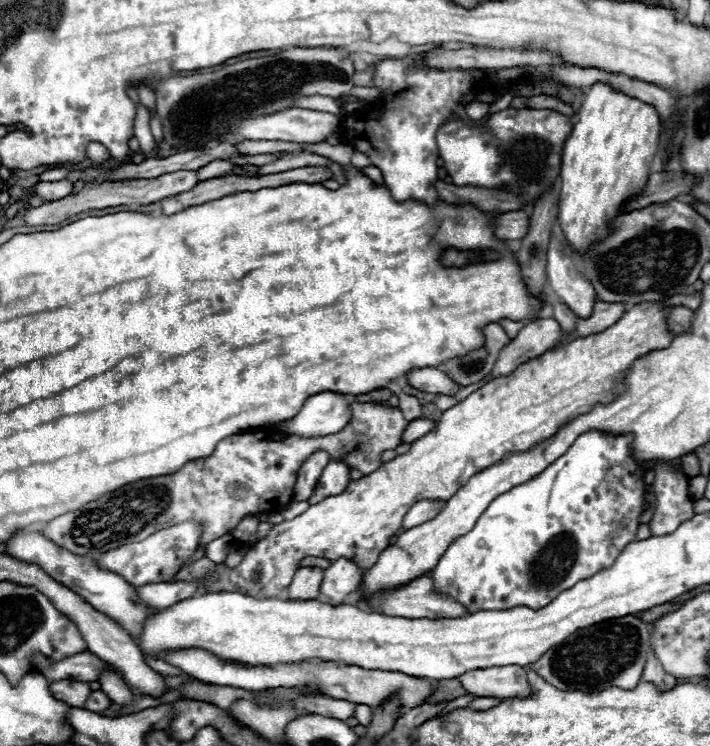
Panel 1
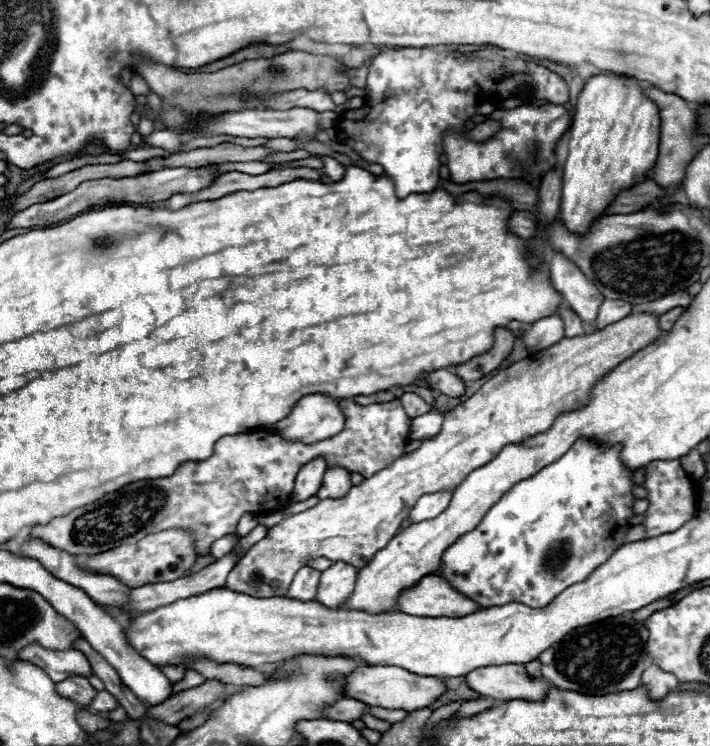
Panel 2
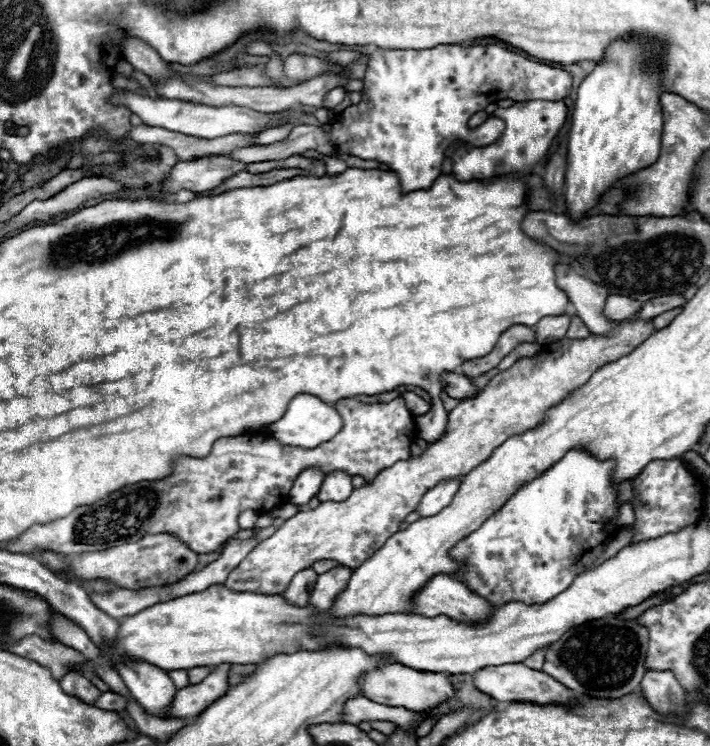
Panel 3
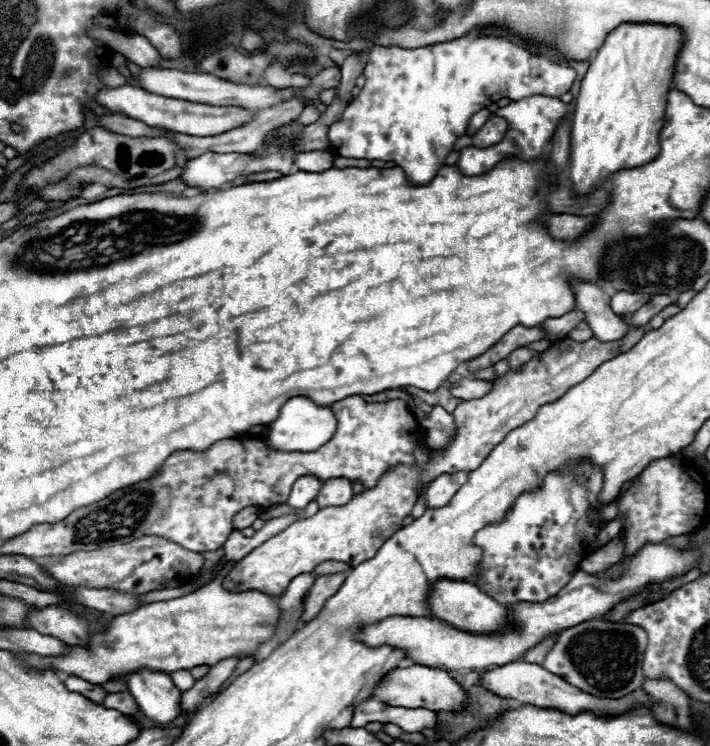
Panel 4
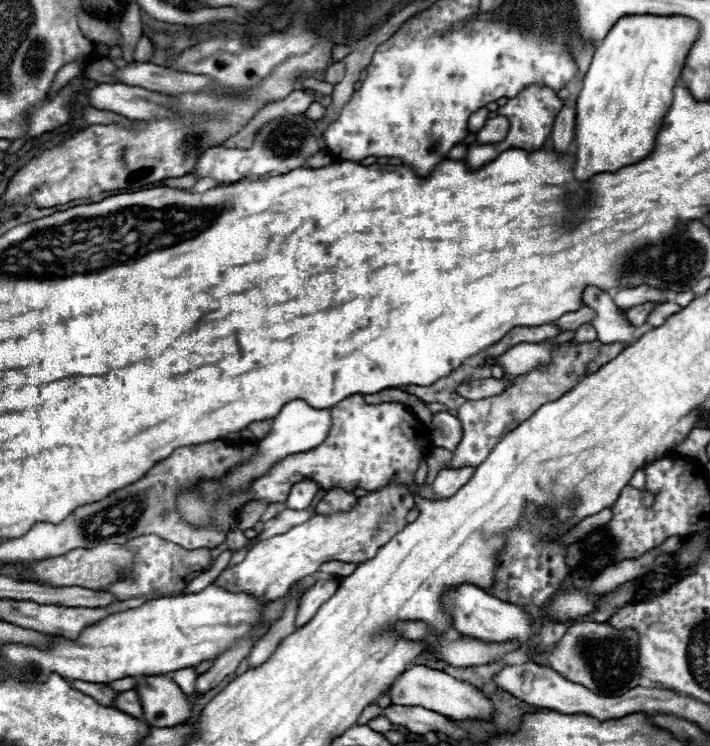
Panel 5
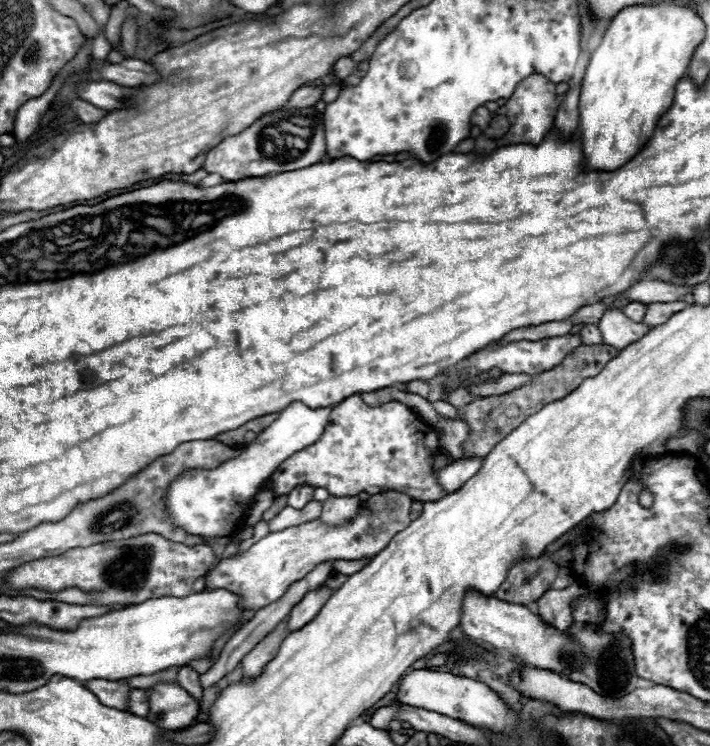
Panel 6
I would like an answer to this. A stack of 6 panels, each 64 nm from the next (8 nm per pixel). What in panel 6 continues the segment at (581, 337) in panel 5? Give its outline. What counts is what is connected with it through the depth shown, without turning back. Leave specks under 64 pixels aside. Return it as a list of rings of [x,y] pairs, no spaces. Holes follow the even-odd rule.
[[[586,324],[582,330],[580,330],[580,336],[582,336],[582,344],[602,344],[602,336],[600,336],[600,330],[596,324]]]

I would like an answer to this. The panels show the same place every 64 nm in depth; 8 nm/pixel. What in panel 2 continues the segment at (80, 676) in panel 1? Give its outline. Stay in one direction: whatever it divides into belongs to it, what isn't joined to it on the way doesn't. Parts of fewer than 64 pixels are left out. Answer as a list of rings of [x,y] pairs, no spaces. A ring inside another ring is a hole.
[[[30,644],[20,652],[20,658],[40,666],[54,682],[62,682],[66,680],[66,676],[74,676],[74,674],[86,678],[92,676],[92,666],[80,650],[54,652],[54,650],[44,650],[40,644]]]

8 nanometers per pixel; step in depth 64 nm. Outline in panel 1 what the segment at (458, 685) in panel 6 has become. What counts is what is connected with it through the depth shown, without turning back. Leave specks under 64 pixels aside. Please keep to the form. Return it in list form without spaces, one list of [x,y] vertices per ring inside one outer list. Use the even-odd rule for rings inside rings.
[[[184,648],[178,652],[164,652],[160,656],[164,662],[180,668],[184,674],[216,684],[216,686],[232,686],[244,690],[266,690],[266,688],[314,688],[316,692],[334,698],[334,700],[354,700],[356,704],[368,704],[374,708],[382,704],[388,696],[398,694],[404,708],[414,708],[426,700],[432,692],[432,684],[422,678],[406,676],[400,672],[384,672],[384,670],[364,670],[358,666],[344,666],[334,662],[300,662],[300,664],[274,664],[274,666],[248,666],[240,662],[218,660],[214,654],[202,648]]]

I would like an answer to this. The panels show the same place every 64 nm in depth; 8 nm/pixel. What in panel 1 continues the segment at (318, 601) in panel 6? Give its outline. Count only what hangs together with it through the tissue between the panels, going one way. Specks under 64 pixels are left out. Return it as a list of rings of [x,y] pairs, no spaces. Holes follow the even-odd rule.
[[[346,558],[332,560],[330,566],[324,570],[320,594],[334,602],[334,606],[338,606],[350,592],[354,592],[360,586],[362,576],[364,576],[362,568],[356,566],[352,560]]]

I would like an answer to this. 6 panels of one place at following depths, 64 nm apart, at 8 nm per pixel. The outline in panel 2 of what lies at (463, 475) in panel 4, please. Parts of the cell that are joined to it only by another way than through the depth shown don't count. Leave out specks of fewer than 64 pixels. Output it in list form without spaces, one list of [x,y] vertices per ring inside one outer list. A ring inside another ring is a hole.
[[[436,492],[436,494],[424,494],[416,504],[414,508],[410,510],[410,516],[408,520],[410,522],[422,522],[422,520],[430,520],[434,516],[438,516],[442,510],[448,508],[450,504],[450,498],[452,498],[452,492]]]

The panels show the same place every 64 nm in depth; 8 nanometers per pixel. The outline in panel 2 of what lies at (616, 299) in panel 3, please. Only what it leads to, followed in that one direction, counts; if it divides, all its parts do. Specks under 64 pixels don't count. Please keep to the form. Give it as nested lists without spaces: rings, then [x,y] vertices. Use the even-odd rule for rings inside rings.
[[[604,300],[598,308],[598,316],[596,316],[596,322],[594,326],[584,326],[586,332],[594,332],[594,330],[600,330],[600,328],[606,328],[622,318],[626,318],[628,314],[632,312],[632,304],[624,302],[624,300]]]

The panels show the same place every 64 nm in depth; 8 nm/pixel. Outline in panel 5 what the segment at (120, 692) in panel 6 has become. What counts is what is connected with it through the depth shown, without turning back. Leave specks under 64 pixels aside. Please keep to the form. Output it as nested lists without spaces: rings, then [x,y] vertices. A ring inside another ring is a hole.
[[[68,680],[68,682],[74,690],[92,696],[102,706],[110,706],[112,698],[118,694],[112,688],[108,688],[108,684],[92,684],[92,682],[84,682],[84,680]]]

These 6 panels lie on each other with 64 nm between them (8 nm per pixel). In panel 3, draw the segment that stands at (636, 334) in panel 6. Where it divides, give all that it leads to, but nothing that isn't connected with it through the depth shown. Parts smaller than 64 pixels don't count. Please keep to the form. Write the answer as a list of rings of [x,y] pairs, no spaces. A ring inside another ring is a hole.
[[[556,264],[556,284],[562,288],[574,306],[576,314],[582,318],[586,328],[592,334],[606,334],[614,322],[606,320],[602,310],[608,298],[608,292],[602,286],[596,286],[592,280],[578,274],[572,264]]]

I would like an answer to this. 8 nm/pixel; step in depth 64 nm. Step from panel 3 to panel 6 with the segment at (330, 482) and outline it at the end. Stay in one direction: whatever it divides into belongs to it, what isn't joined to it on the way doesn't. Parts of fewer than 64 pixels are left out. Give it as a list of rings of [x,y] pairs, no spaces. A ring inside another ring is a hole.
[[[328,496],[322,504],[322,520],[328,524],[342,524],[348,522],[360,508],[358,496]]]

